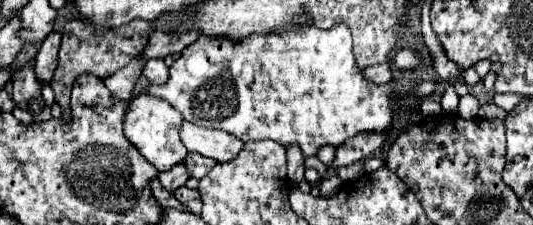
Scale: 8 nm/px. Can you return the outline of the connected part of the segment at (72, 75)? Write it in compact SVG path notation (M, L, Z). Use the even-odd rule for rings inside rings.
M73 20L67 22L63 28L63 40L61 40L61 50L59 50L59 66L53 74L51 88L55 92L55 102L63 108L63 118L69 116L69 94L71 86L77 76L83 72L95 74L97 78L107 78L115 74L119 68L127 66L133 56L137 56L149 40L151 34L151 24L147 20L133 20L125 26L119 28L99 28L85 24L83 20Z

